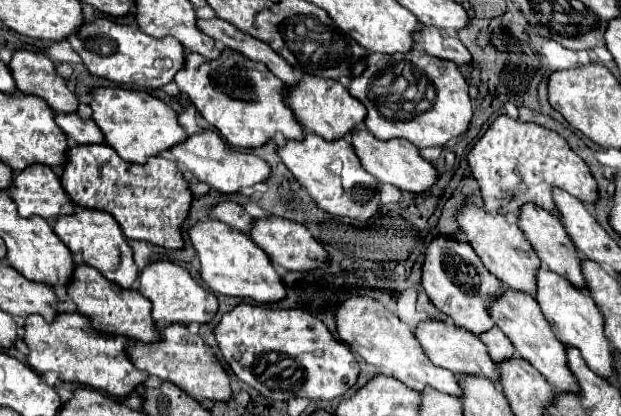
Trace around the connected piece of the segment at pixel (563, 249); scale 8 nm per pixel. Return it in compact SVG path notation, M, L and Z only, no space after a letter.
M525 203L521 209L519 209L519 215L517 215L517 225L519 229L525 233L527 241L531 241L533 249L537 249L537 257L541 257L541 265L547 267L549 271L555 271L559 275L563 275L565 279L569 279L575 287L583 287L585 281L583 281L583 275L581 275L581 269L579 269L579 263L581 263L581 257L573 245L573 241L569 239L567 231L561 227L559 219L555 215L551 215L549 211L537 207L537 205L531 205L531 203Z

